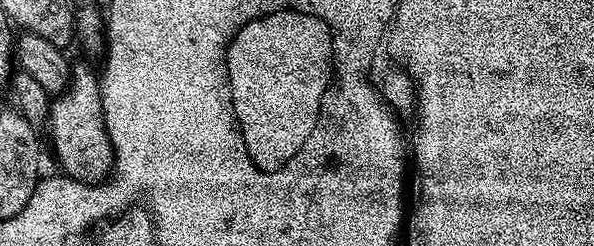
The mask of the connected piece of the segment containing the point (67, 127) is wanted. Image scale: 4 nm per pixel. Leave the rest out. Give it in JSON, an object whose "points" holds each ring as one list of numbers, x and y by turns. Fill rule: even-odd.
{"points":[[87,65,71,66,71,80,67,89,56,96,51,102,51,110,47,112,45,130,51,136,51,149,55,152,55,161,60,165,62,176,71,177,74,181,85,184,85,186,101,186,119,181,119,176,114,172,115,154,111,140,105,127,105,115,101,103,101,87,99,86,100,74,95,73]]}

